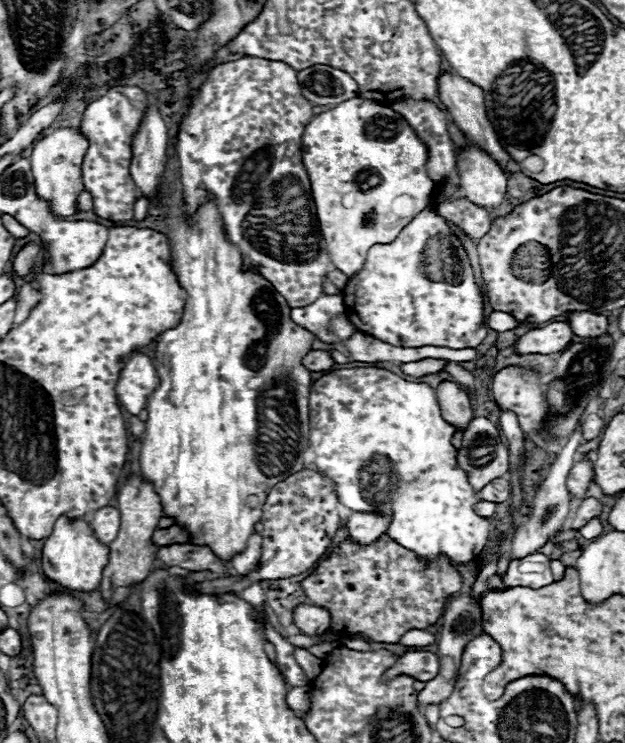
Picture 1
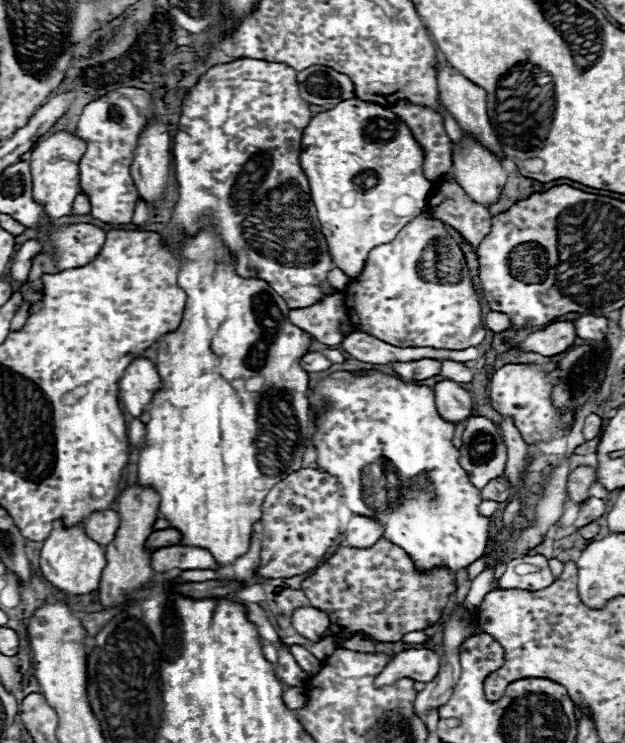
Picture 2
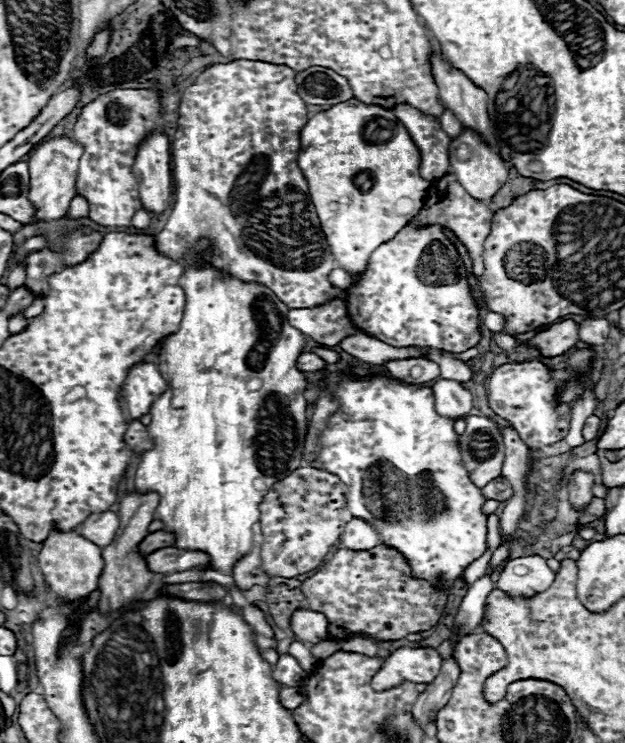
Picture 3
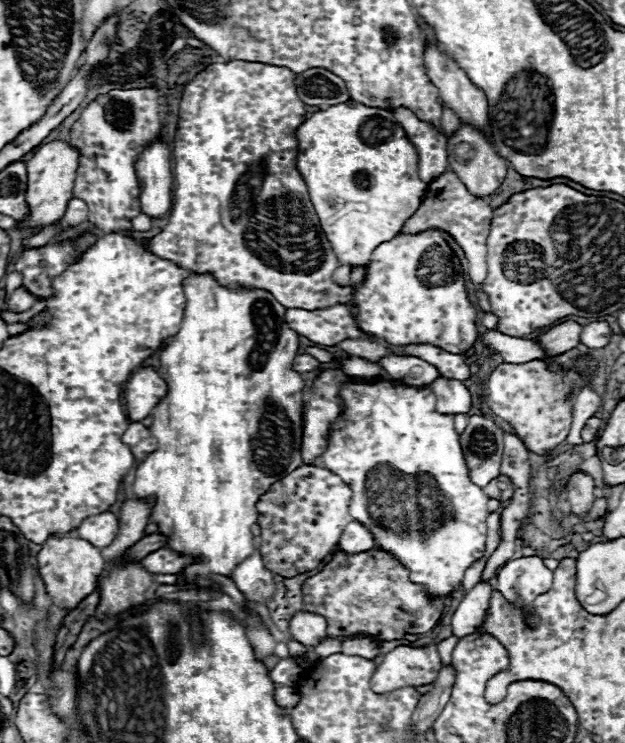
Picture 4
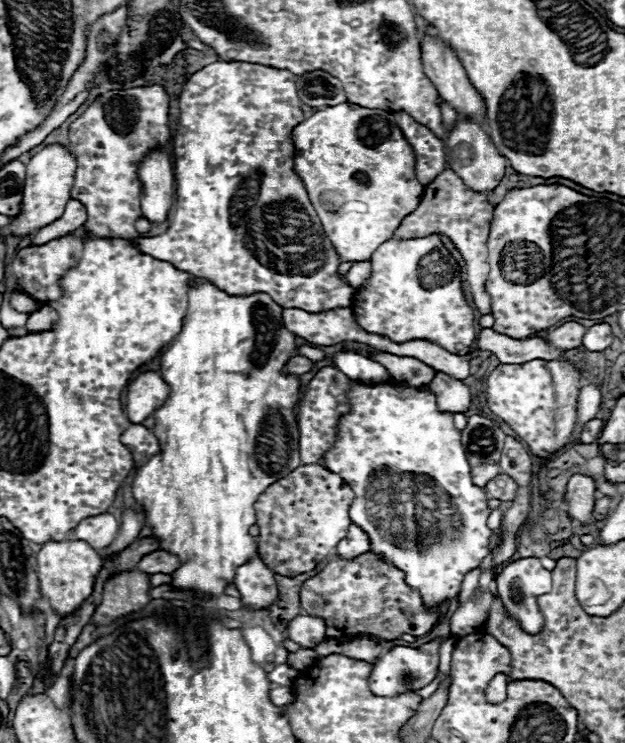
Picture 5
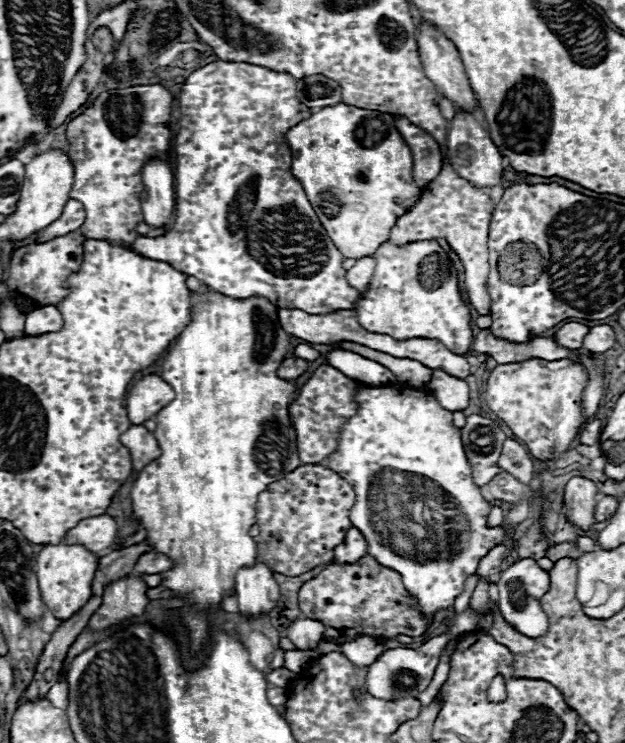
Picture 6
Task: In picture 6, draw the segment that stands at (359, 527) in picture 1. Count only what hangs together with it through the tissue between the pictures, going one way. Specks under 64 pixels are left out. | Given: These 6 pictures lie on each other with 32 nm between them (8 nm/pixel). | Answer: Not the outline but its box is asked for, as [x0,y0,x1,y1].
[334,526,366,564]

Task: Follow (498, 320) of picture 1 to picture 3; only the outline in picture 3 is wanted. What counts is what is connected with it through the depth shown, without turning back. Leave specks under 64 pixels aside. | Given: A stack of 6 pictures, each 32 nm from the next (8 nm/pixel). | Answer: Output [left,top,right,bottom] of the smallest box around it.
[482,312,504,332]

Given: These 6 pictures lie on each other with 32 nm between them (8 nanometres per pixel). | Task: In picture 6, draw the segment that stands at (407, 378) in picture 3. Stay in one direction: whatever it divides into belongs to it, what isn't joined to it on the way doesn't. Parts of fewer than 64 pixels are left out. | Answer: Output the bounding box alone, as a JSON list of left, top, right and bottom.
[330,342,432,388]

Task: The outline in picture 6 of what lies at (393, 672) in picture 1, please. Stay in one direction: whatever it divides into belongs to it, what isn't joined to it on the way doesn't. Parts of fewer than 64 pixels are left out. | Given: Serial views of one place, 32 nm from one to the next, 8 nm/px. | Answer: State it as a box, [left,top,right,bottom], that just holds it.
[366,632,456,700]

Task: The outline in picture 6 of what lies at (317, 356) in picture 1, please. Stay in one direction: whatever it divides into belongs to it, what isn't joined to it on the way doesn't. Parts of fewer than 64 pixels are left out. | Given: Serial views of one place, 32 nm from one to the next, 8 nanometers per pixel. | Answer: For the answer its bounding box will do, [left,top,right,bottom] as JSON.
[278,358,308,380]

